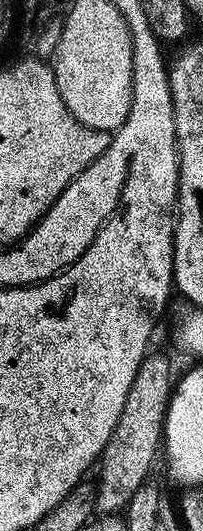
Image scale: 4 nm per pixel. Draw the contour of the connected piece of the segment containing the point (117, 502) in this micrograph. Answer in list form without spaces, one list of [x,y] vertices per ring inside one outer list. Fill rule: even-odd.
[[[120,410],[120,418],[112,430],[112,434],[106,443],[106,449],[102,451],[97,461],[98,468],[98,493],[93,493],[92,500],[102,512],[118,512],[129,505],[130,499],[136,494],[136,490],[147,483],[150,472],[150,463],[154,455],[160,452],[163,436],[152,436],[150,426],[150,414],[146,412],[126,412]]]

